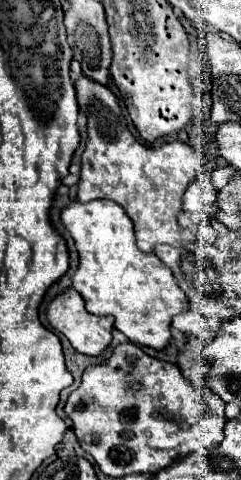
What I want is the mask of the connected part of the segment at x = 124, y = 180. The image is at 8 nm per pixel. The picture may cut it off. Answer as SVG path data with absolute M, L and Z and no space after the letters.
M82 75L78 81L74 81L74 89L88 123L88 139L82 153L78 181L78 199L112 199L122 205L128 217L134 221L136 243L144 253L150 253L158 243L182 245L188 241L204 241L212 245L216 241L216 231L210 222L201 222L192 225L192 229L182 231L176 221L178 213L182 211L180 197L200 173L204 163L202 155L180 141L162 143L160 147L138 141L122 117L118 97L106 85Z

